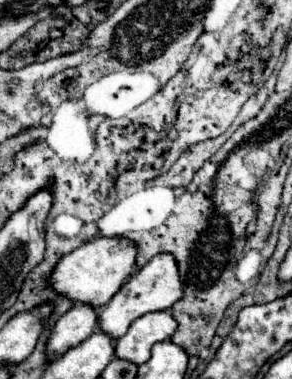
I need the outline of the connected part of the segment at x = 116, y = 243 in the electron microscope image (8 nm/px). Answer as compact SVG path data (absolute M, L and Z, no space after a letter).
M94 238L76 248L72 254L66 254L58 260L52 276L52 286L74 302L90 302L98 308L106 304L118 292L118 288L136 272L136 256L138 248L128 238Z

